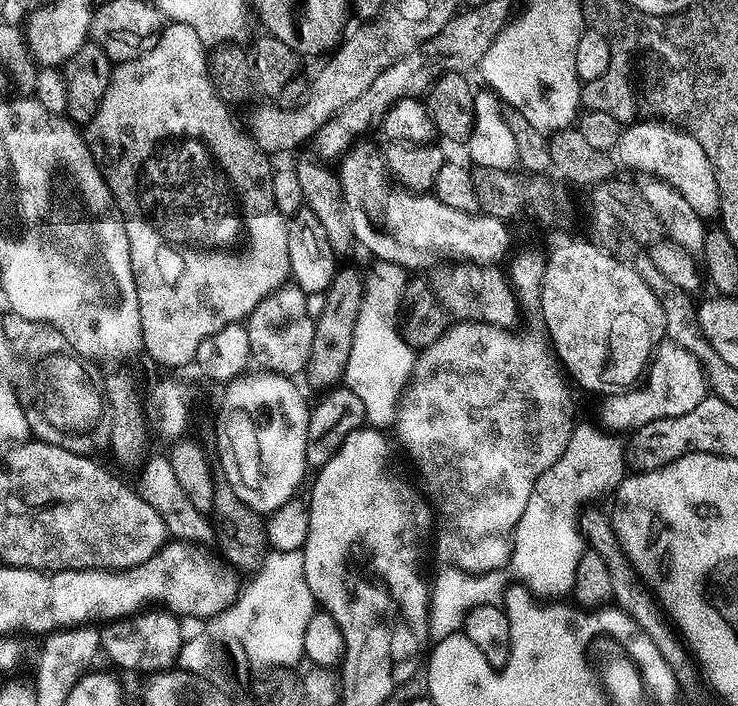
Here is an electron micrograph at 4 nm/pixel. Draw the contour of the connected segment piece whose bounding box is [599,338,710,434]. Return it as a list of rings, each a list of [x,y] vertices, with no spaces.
[[[665,338],[656,346],[643,383],[631,390],[613,391],[601,399],[604,401],[600,404],[599,423],[612,434],[628,434],[658,418],[674,418],[694,410],[694,406],[698,406],[698,402],[702,402],[709,392],[700,360],[673,340]]]

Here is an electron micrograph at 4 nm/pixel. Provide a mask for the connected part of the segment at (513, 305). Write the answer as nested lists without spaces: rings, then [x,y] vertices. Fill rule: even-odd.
[[[452,262],[449,268],[440,268],[430,283],[436,293],[436,301],[442,305],[445,313],[457,321],[478,320],[484,324],[497,324],[511,327],[518,313],[518,301],[509,279],[498,268],[473,262]]]

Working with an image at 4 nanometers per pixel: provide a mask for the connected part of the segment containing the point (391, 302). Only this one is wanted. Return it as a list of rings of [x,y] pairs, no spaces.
[[[377,259],[372,269],[366,272],[364,276],[364,293],[362,294],[362,310],[358,310],[358,322],[354,326],[354,346],[350,346],[350,362],[346,362],[346,370],[344,371],[343,383],[350,389],[354,390],[354,394],[358,394],[358,398],[362,398],[362,406],[364,407],[364,419],[371,427],[380,430],[385,426],[383,424],[391,425],[396,414],[396,405],[400,400],[400,393],[403,391],[405,385],[408,383],[409,377],[412,376],[412,367],[416,364],[417,353],[413,348],[400,337],[400,325],[398,317],[400,314],[400,296],[404,293],[404,288],[407,286],[410,276],[405,268],[398,266],[394,262]]]

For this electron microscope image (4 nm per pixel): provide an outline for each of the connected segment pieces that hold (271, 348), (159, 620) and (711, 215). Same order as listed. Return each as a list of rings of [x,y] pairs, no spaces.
[[[288,282],[275,288],[249,314],[246,327],[250,334],[252,360],[261,369],[277,372],[279,376],[299,377],[310,358],[310,346],[314,346],[315,319],[306,310],[306,294],[295,284]]]
[[[145,610],[137,612],[135,616],[126,616],[122,620],[105,623],[102,628],[102,648],[120,668],[129,668],[132,672],[167,672],[177,663],[180,648],[186,641],[186,635],[180,629],[181,621],[167,610]]]
[[[637,122],[623,129],[614,149],[615,159],[632,172],[641,172],[641,177],[664,180],[690,202],[695,213],[706,222],[712,222],[720,215],[718,182],[706,158],[706,150],[687,132],[663,122]]]

